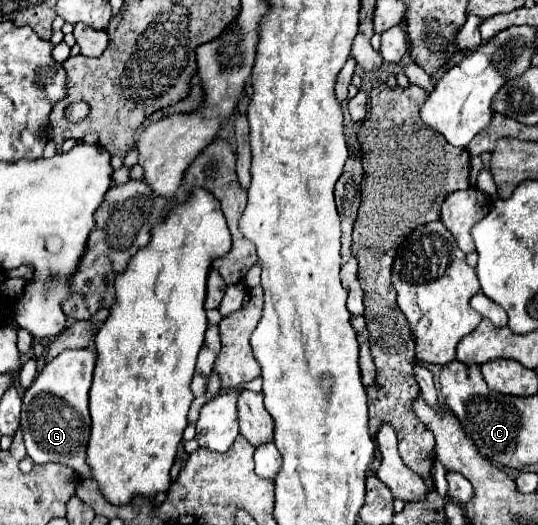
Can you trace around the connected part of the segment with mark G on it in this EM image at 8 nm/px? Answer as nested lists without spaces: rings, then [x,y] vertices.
[[[65,350],[53,358],[23,394],[21,428],[27,454],[35,464],[67,464],[81,480],[91,478],[87,468],[87,440],[91,432],[89,388],[95,366],[95,350]]]

